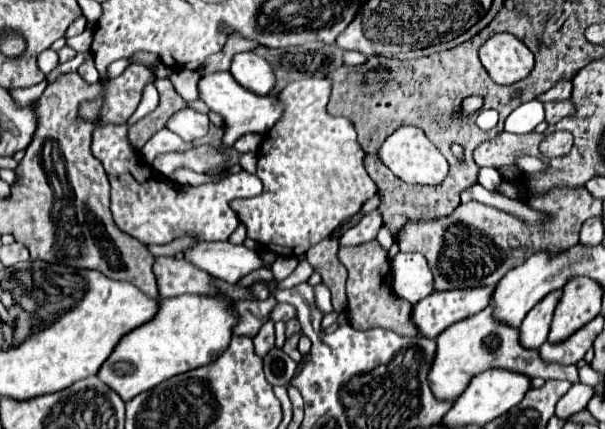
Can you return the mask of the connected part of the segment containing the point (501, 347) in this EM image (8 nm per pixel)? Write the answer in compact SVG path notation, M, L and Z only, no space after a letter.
M485 307L473 317L467 317L443 331L437 339L435 359L431 363L427 381L433 395L441 401L455 401L469 385L469 381L487 369L509 369L527 377L541 379L567 379L569 383L579 383L577 365L547 365L539 361L539 353L533 349L523 349L519 345L519 331L507 325L499 325L491 317L491 307Z

